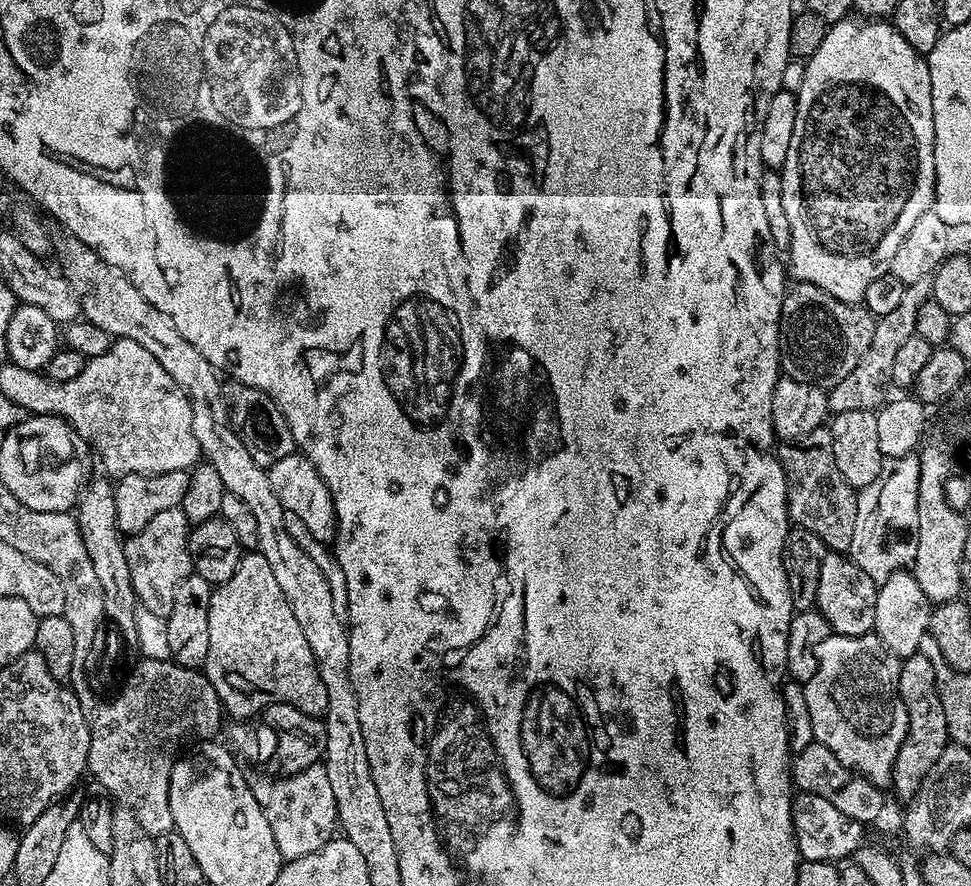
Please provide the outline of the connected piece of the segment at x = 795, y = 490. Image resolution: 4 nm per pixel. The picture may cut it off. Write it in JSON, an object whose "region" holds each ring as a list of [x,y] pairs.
{"region":[[[825,426],[814,430],[814,434],[806,434],[801,440],[790,440],[776,448],[776,456],[780,460],[782,470],[788,475],[788,518],[795,527],[810,530],[810,534],[818,534],[829,550],[841,554],[847,553],[850,538],[854,538],[854,518],[858,514],[856,498],[857,489],[851,488],[838,471],[838,462],[834,462],[834,446],[832,445],[832,429]]]}

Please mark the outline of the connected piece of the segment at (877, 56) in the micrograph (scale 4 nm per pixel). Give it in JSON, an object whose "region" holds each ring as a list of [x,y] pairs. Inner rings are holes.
{"region":[[[845,18],[837,22],[837,24],[829,27],[826,38],[822,38],[822,46],[818,46],[818,50],[808,57],[804,69],[806,70],[806,78],[802,78],[802,90],[796,93],[796,117],[794,118],[794,135],[790,137],[790,150],[786,154],[786,162],[780,172],[782,178],[782,202],[786,209],[786,219],[790,221],[790,246],[786,250],[787,259],[790,261],[790,272],[796,275],[797,281],[813,284],[818,286],[820,291],[829,292],[835,300],[841,300],[847,304],[860,304],[864,299],[866,290],[870,287],[870,282],[874,282],[874,278],[882,278],[886,274],[886,266],[891,265],[892,255],[897,252],[900,245],[900,238],[905,237],[908,233],[908,226],[913,225],[918,216],[932,211],[932,201],[934,199],[934,171],[932,168],[932,135],[934,134],[934,102],[930,92],[930,70],[928,69],[927,59],[921,53],[916,52],[910,46],[910,42],[906,42],[906,38],[902,38],[902,34],[898,34],[898,30],[892,27],[888,22],[861,22],[859,19]]]}

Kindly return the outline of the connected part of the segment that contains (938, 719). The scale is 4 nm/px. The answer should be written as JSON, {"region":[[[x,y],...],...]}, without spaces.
{"region":[[[918,651],[913,656],[905,656],[900,662],[898,674],[898,690],[900,701],[904,703],[904,709],[908,715],[908,733],[902,742],[902,750],[898,752],[898,758],[894,762],[892,771],[891,791],[896,791],[896,796],[901,802],[907,802],[918,794],[926,774],[942,758],[944,749],[948,747],[948,731],[946,730],[946,710],[942,710],[942,698],[938,698],[936,679],[934,678],[934,666],[930,658]]]}

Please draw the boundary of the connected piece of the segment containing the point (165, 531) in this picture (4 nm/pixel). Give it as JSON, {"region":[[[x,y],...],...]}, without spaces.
{"region":[[[171,508],[170,510],[158,510],[142,530],[131,533],[124,541],[124,553],[126,554],[126,566],[130,566],[130,582],[134,586],[139,607],[150,610],[150,614],[158,614],[167,617],[170,614],[170,606],[174,606],[174,594],[186,578],[193,575],[192,559],[188,549],[188,534],[190,525],[186,514],[181,508]]]}

